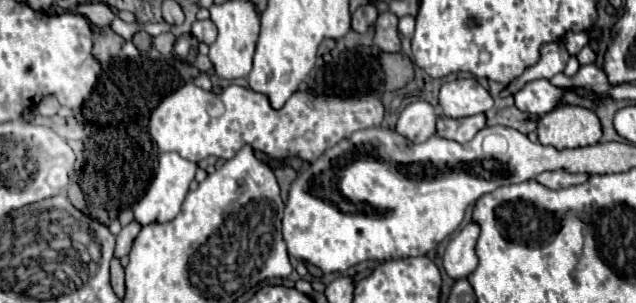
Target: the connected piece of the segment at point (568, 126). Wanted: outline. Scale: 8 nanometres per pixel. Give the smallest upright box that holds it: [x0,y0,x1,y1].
[538,105,602,149]

